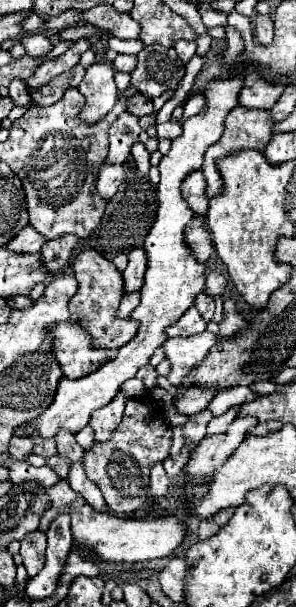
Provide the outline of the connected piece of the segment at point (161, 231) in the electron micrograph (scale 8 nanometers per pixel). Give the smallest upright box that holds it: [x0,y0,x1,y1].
[22,78,244,440]

